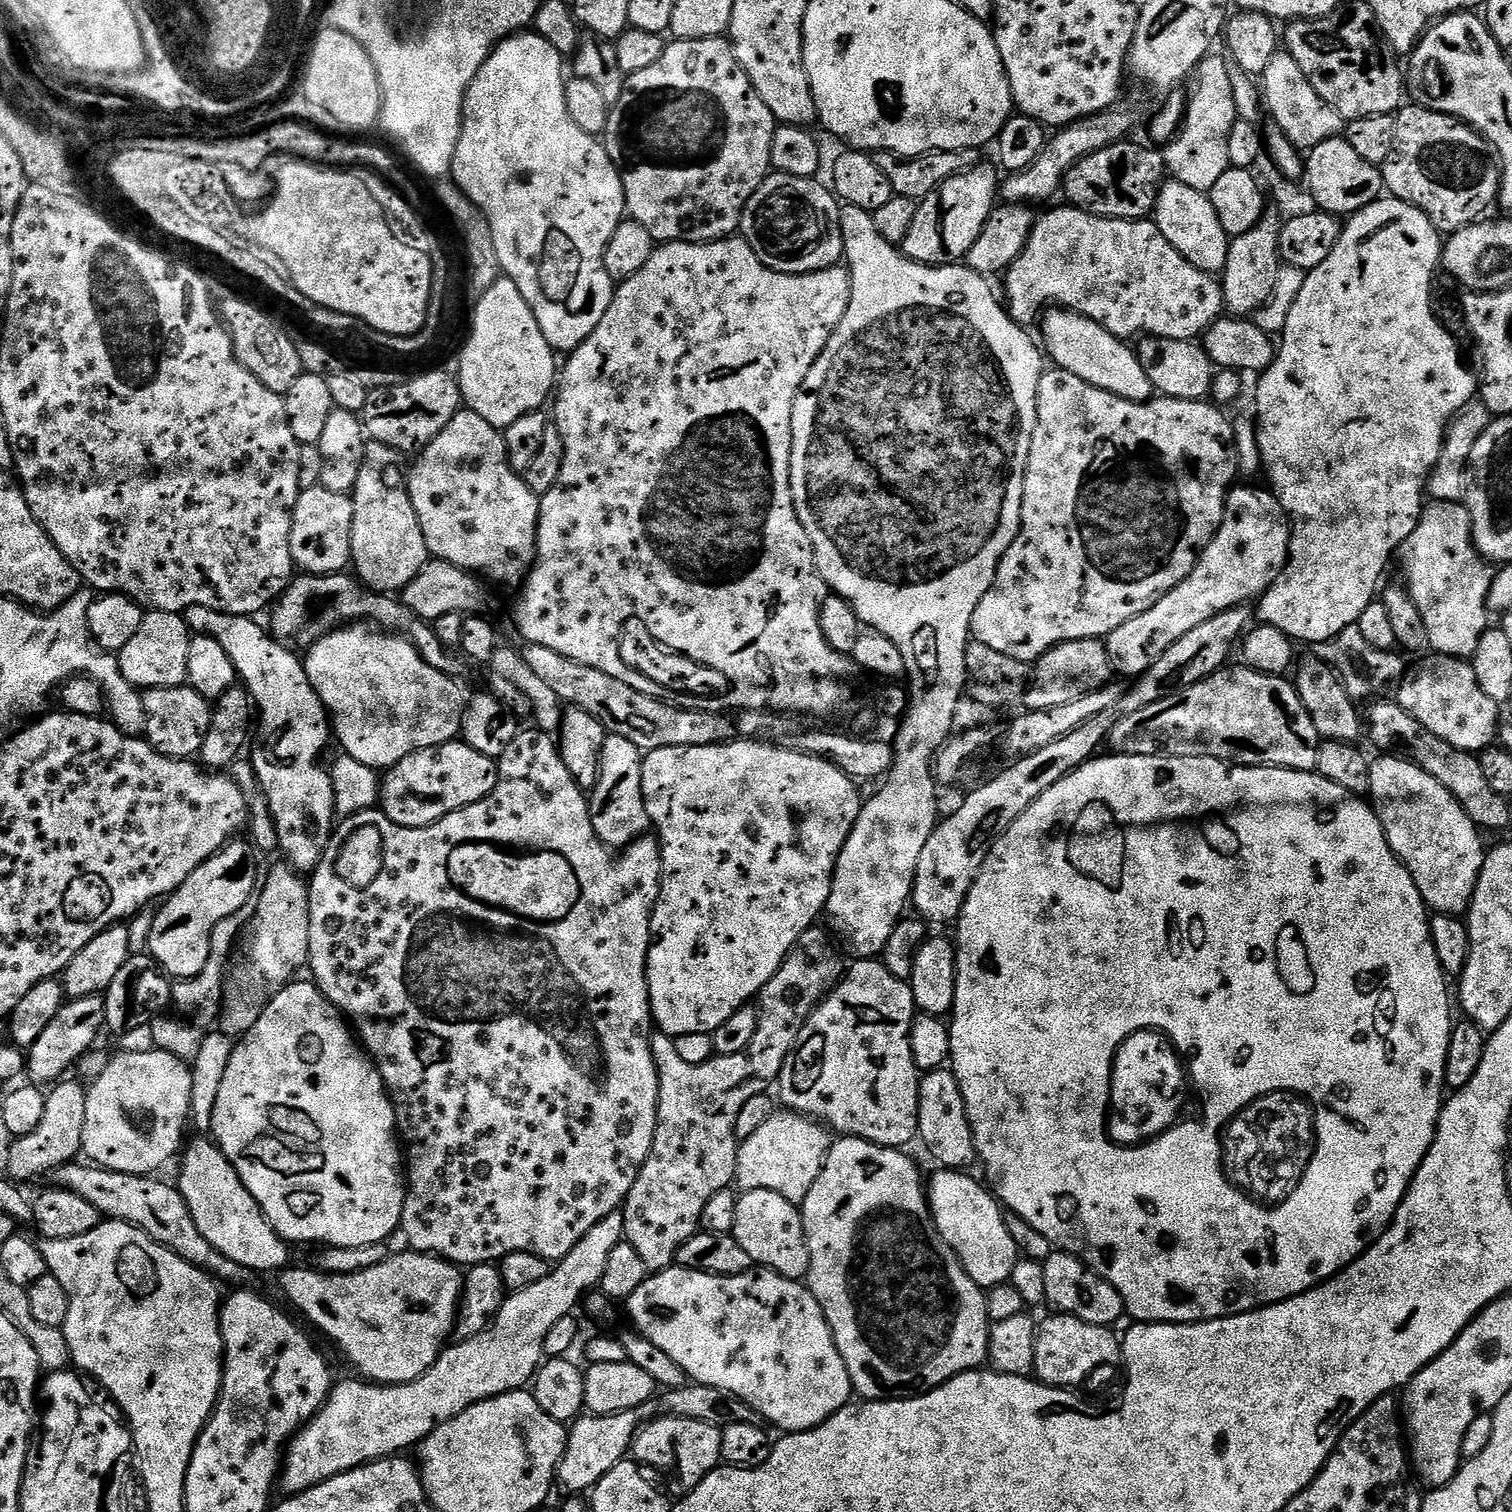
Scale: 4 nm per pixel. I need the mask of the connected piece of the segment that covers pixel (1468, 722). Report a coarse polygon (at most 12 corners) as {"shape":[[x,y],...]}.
{"shape":[[1428,654],[1394,692],[1463,752],[1497,739],[1501,705],[1467,659]]}

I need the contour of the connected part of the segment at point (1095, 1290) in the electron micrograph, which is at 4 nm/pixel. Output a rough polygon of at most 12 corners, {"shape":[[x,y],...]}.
{"shape":[[1043,1261],[1046,1304],[1082,1322],[1116,1326],[1124,1299],[1084,1261]]}

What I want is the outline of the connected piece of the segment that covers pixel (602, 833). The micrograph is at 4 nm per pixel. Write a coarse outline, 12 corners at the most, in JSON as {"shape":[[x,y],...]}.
{"shape":[[615,734],[590,793],[596,836],[623,850],[649,831],[642,750]]}

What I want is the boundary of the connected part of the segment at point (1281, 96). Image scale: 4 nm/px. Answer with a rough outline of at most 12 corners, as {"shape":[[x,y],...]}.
{"shape":[[1287,50],[1258,78],[1271,121],[1296,148],[1335,140],[1346,121]]}

